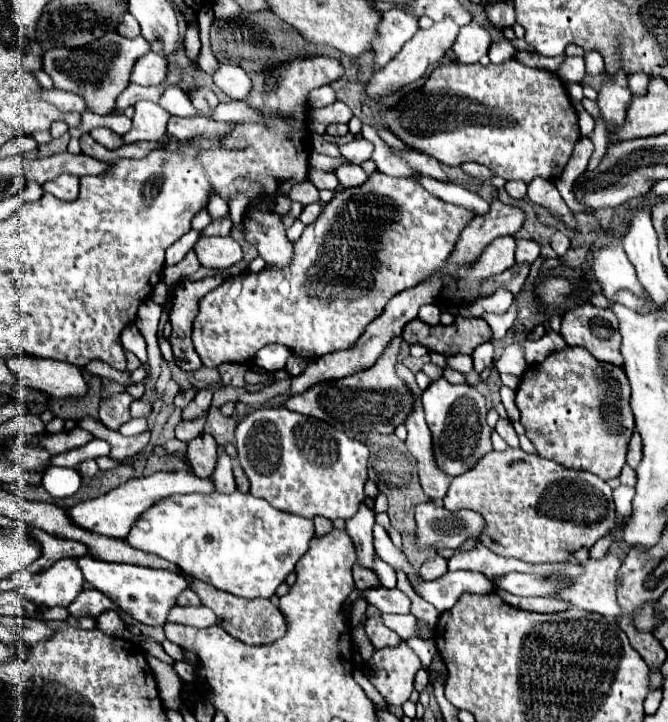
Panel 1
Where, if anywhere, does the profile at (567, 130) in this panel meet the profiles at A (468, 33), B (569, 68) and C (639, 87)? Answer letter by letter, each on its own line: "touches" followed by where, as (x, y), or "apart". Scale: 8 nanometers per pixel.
A: touches (468, 63)
B: touches (560, 78)
C: apart

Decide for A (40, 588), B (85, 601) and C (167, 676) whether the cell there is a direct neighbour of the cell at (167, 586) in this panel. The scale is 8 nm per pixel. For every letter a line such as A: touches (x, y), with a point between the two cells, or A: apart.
A: touches (81, 571)
B: touches (103, 594)
C: apart

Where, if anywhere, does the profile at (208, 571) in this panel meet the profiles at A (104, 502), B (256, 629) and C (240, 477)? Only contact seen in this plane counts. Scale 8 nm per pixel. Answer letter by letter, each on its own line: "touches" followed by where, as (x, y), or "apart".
A: touches (161, 501)
B: touches (228, 592)
C: touches (242, 492)

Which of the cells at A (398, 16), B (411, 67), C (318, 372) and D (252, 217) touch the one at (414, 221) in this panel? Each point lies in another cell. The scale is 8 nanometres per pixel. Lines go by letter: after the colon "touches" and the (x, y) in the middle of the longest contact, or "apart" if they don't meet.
A: apart
B: apart
C: touches (375, 318)
D: touches (289, 265)

